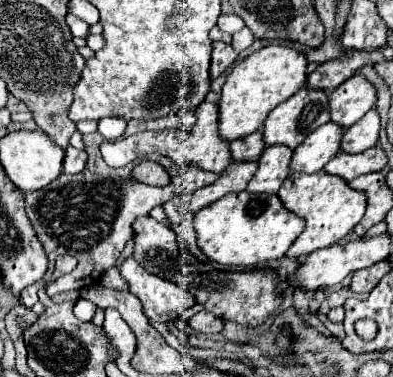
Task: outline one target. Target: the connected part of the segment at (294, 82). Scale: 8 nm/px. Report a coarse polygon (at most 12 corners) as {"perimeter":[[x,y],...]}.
{"perimeter":[[281,45],[237,63],[221,89],[219,135],[243,139],[307,79]]}

